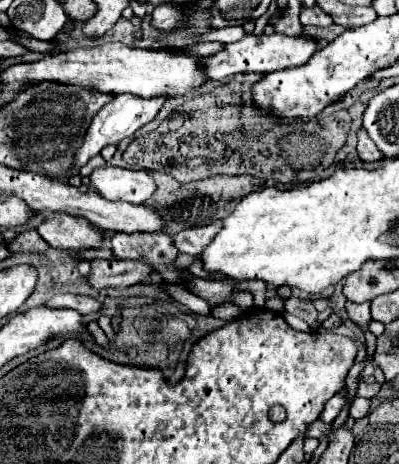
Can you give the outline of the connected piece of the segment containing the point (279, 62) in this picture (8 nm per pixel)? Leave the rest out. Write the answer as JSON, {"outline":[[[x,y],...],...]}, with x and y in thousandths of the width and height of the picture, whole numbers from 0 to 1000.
{"outline":[[[679,73],[679,78],[614,78],[599,91],[564,95],[559,112],[544,112],[534,121],[519,121],[504,129],[514,142],[514,164],[519,172],[554,172],[564,164],[594,159],[594,155],[644,155],[644,159],[669,159],[689,155],[704,147],[729,147],[729,142],[754,142],[764,138],[789,112],[789,86],[779,82],[724,82],[704,73]]]}

